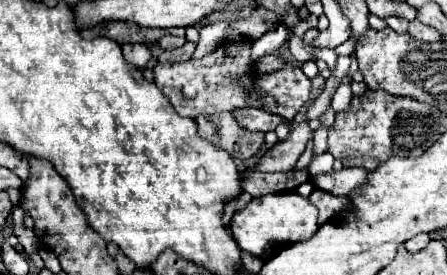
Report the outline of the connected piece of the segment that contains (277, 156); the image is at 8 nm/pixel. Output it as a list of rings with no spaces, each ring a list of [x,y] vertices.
[[[303,120],[303,122],[291,124],[291,136],[287,140],[277,142],[271,150],[267,150],[255,168],[261,172],[289,172],[289,170],[293,170],[295,162],[305,152],[311,136],[313,136],[311,122]]]

